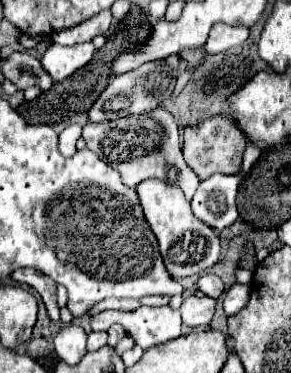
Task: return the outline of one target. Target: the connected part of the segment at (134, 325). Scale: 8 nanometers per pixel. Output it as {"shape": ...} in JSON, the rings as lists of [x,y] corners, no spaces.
{"shape":[[[169,305],[139,307],[135,311],[103,311],[97,317],[91,317],[89,323],[93,331],[107,331],[111,325],[119,323],[141,349],[149,349],[181,335],[181,313]]]}

